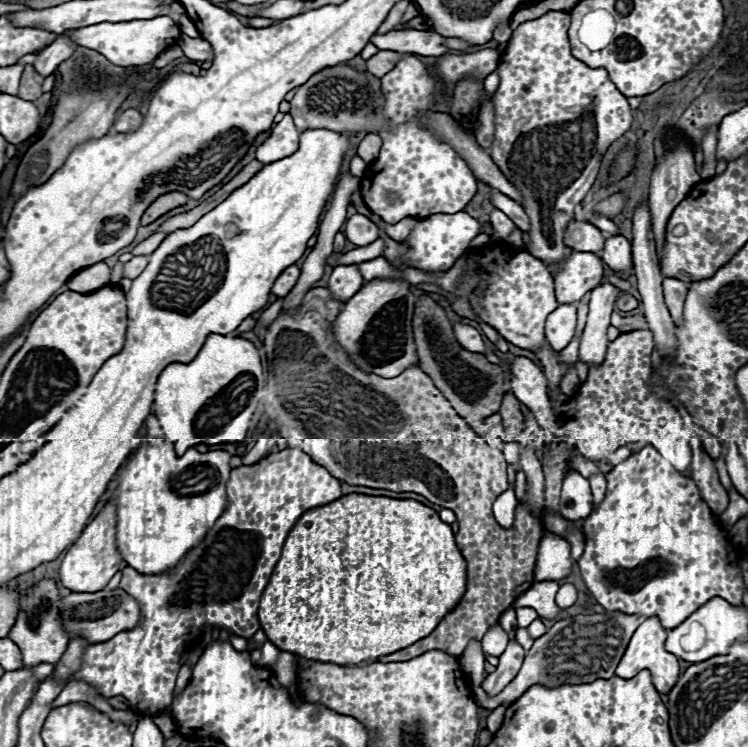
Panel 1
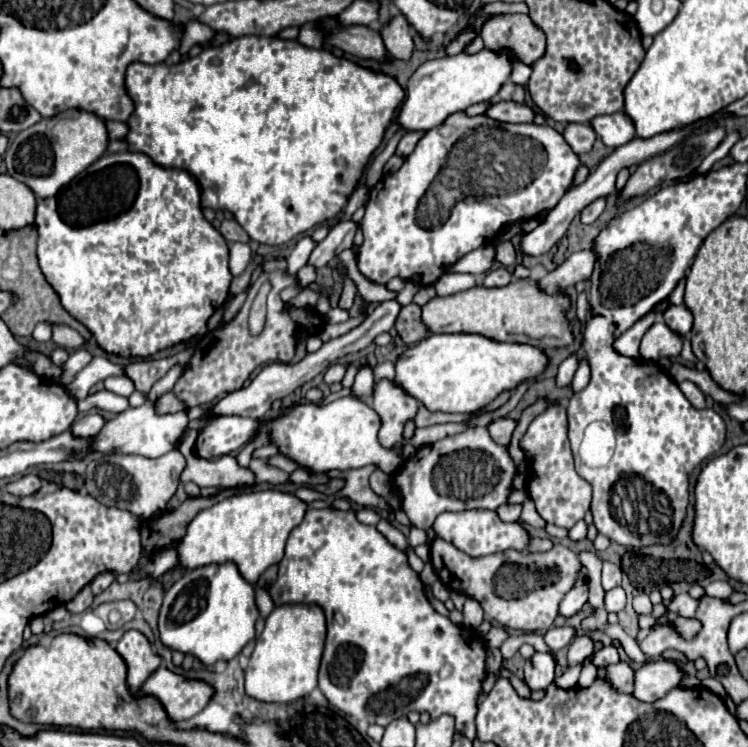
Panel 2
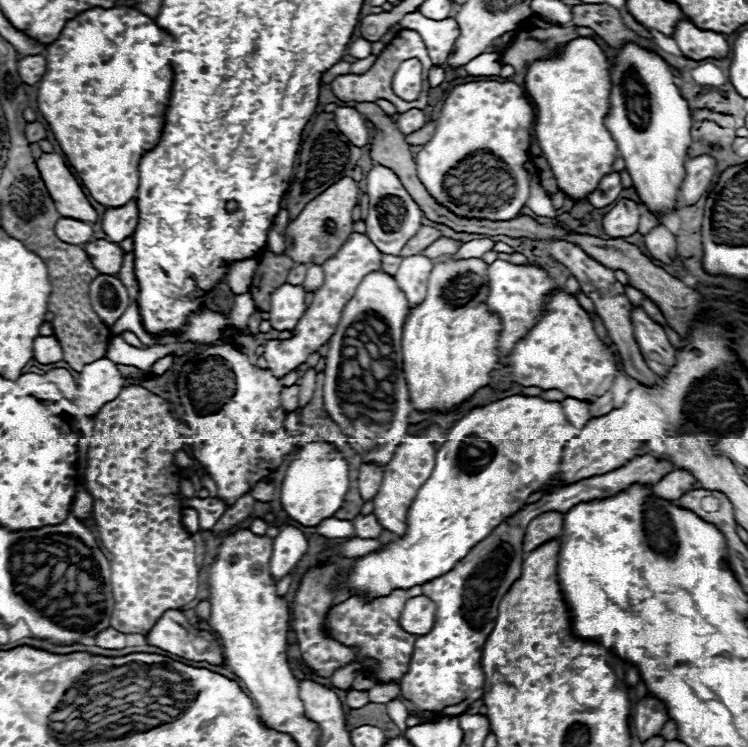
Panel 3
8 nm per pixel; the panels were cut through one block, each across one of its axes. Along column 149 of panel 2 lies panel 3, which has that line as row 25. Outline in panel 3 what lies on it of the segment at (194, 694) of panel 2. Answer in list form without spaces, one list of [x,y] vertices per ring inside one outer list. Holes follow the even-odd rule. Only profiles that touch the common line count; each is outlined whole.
[[[682,20],[676,26],[674,40],[678,42],[682,54],[692,60],[726,58],[730,52],[730,46],[724,34],[712,32],[712,30],[700,30],[690,20]]]

